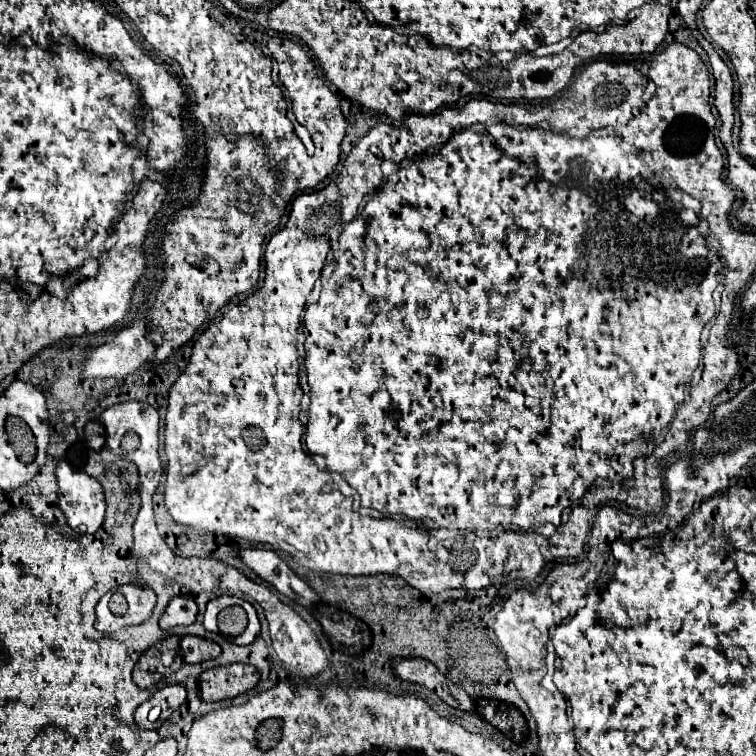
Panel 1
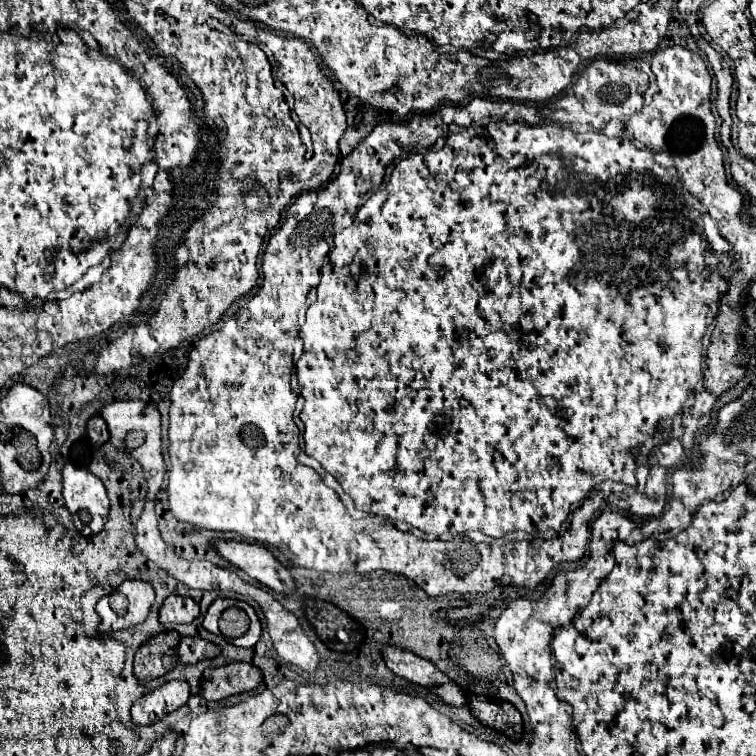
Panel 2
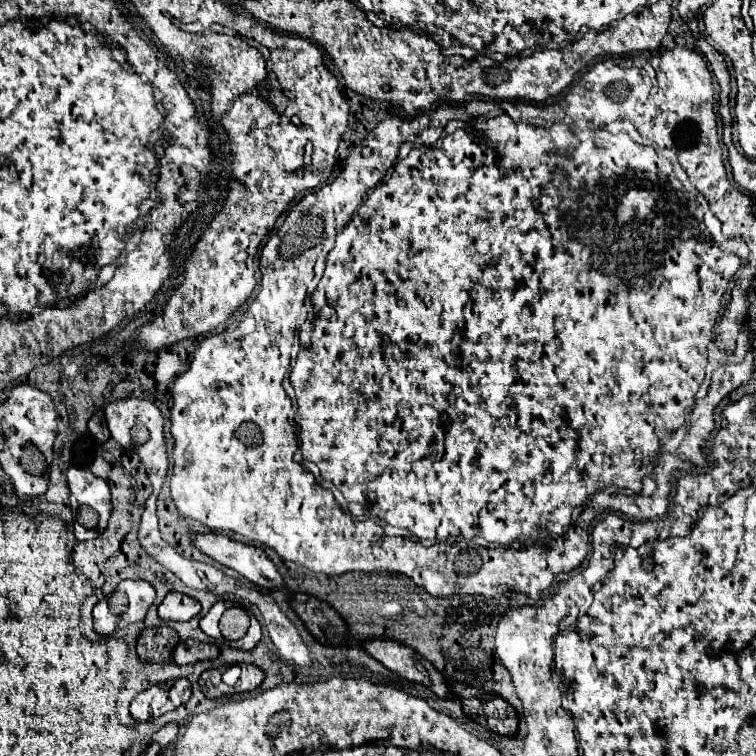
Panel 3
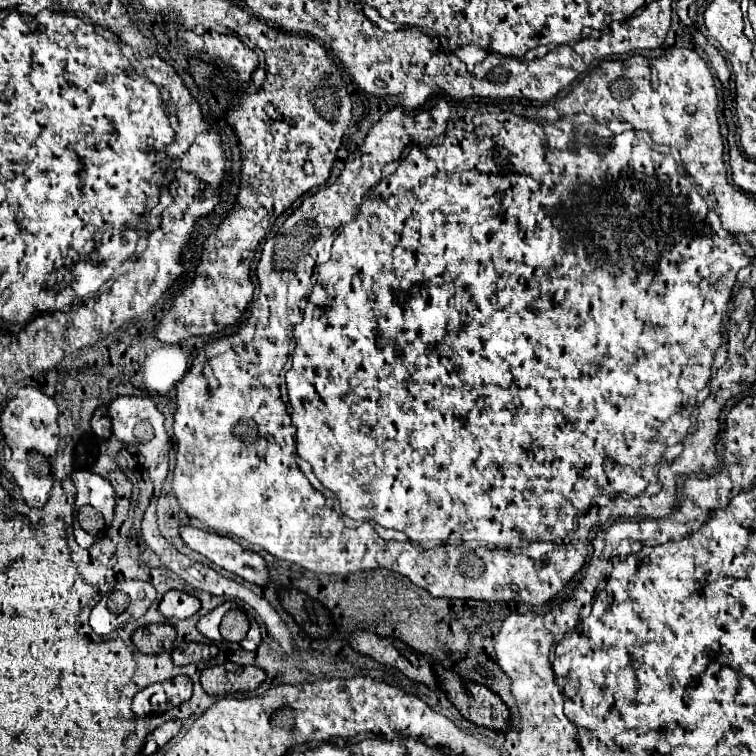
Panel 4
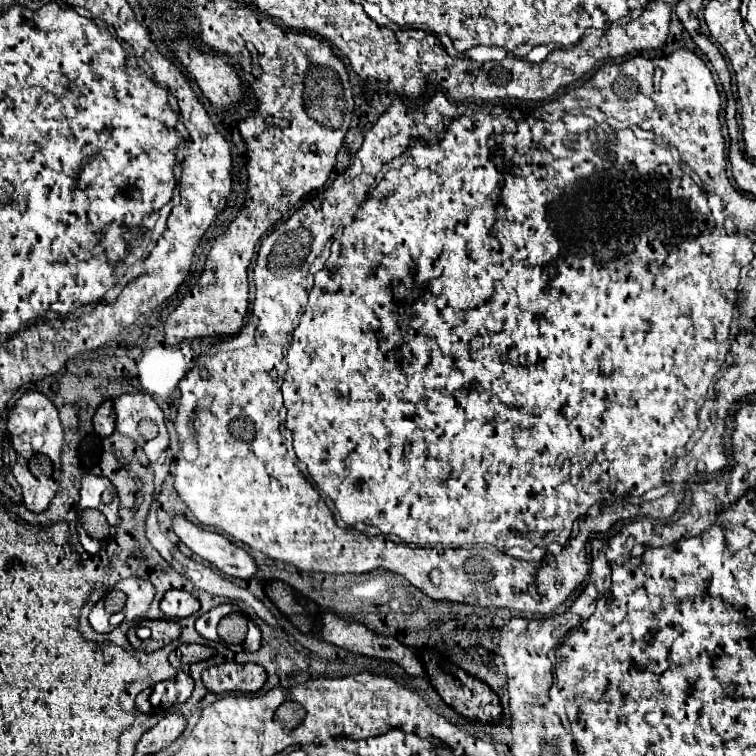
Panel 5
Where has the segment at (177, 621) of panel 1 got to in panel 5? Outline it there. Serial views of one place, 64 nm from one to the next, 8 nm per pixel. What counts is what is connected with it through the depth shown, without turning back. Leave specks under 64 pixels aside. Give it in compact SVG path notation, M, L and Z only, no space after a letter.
M168 590L160 602L160 610L172 620L180 620L196 614L200 610L200 602L184 590Z

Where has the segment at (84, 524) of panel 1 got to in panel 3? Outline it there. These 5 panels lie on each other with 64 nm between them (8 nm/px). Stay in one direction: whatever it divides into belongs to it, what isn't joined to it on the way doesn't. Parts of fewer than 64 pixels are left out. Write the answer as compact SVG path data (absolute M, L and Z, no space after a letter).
M68 468L66 472L66 482L70 490L70 508L76 512L80 506L90 506L98 512L98 532L102 532L108 524L110 518L110 490L108 484L94 476L90 470L82 468Z

